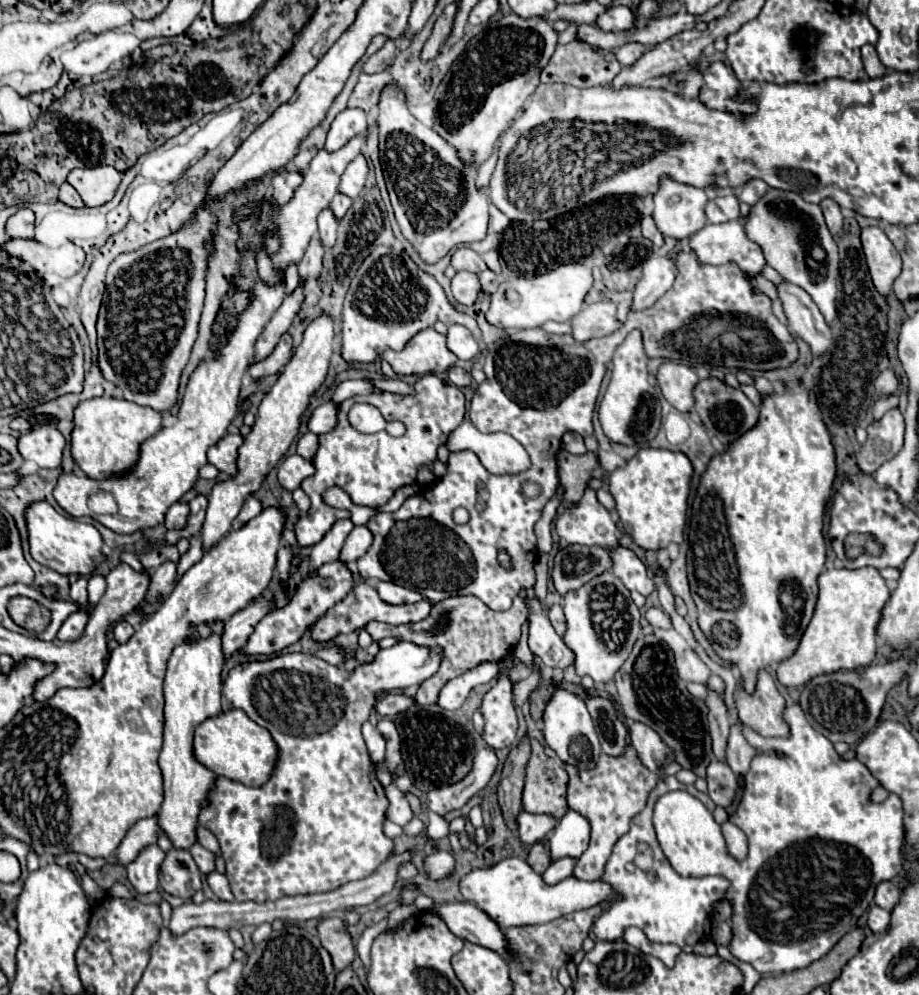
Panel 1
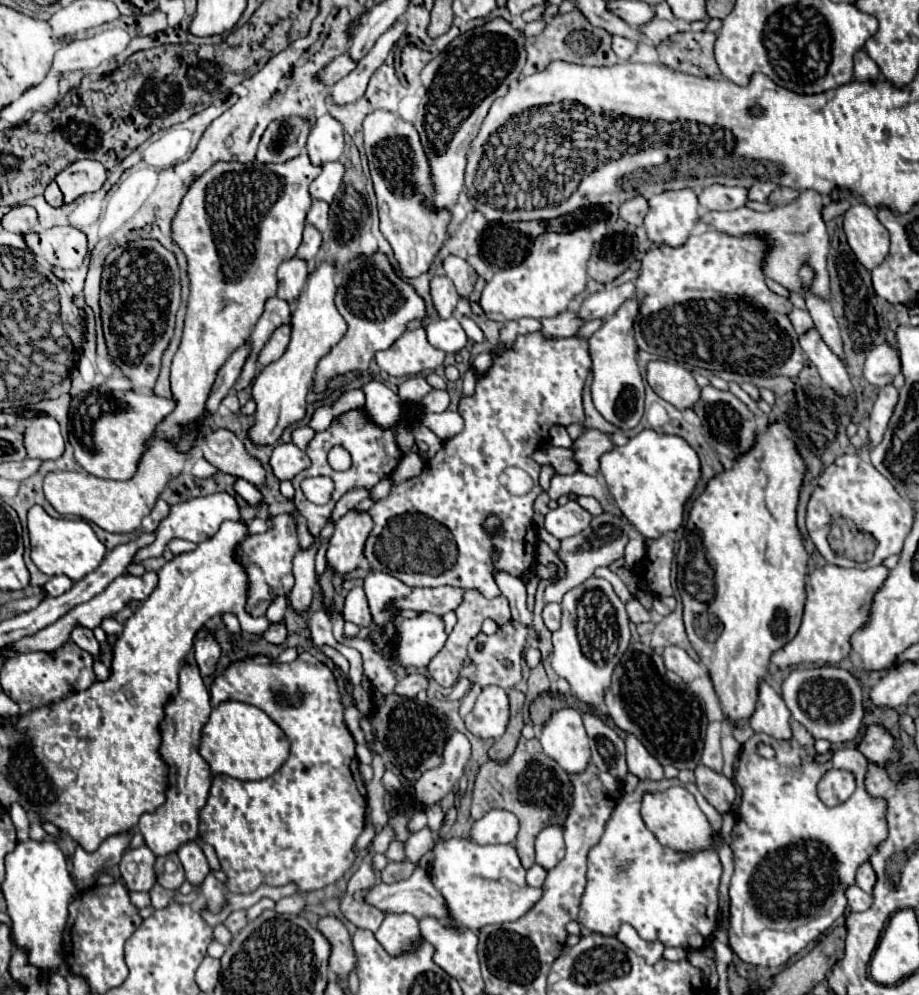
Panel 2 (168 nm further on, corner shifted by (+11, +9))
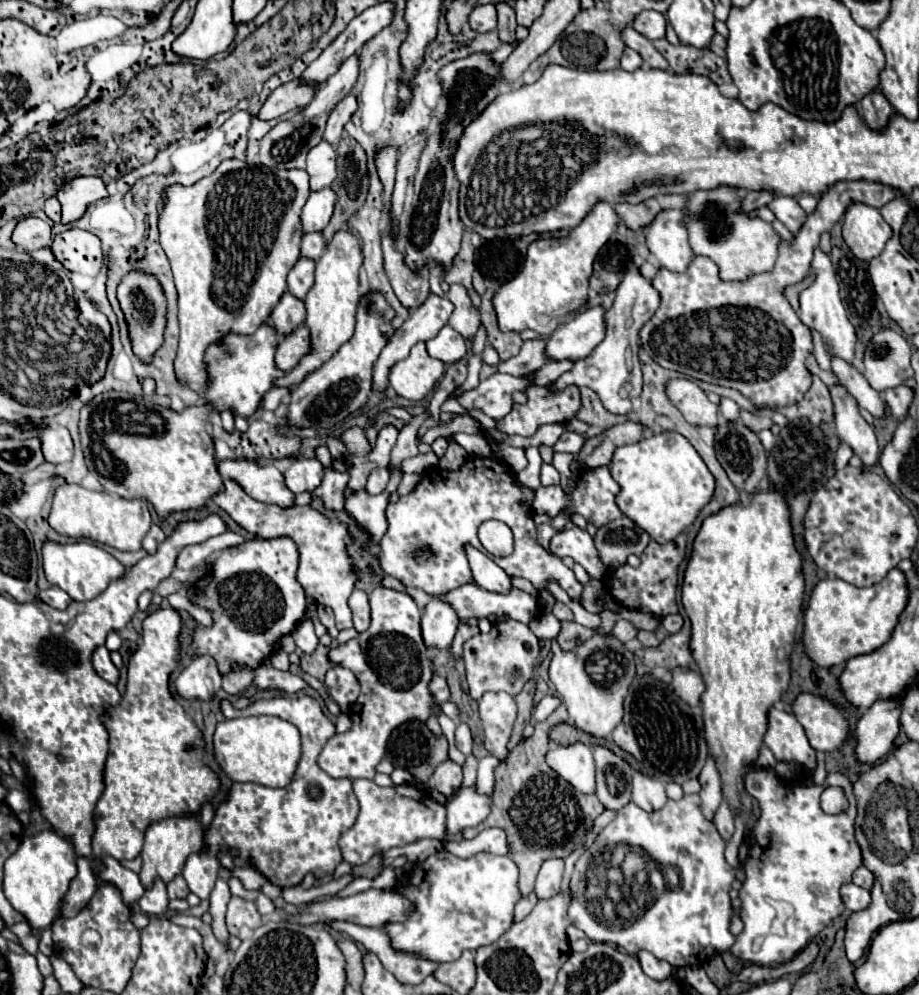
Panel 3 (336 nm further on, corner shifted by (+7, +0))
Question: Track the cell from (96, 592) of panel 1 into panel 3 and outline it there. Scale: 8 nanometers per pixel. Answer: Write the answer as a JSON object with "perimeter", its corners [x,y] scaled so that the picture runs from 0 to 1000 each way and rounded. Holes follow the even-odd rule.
{"perimeter":[[[108,649],[101,657],[101,669],[106,673],[106,677],[116,683],[119,687],[127,687],[129,685],[129,673],[125,671],[125,667],[119,661],[119,653],[114,649]]]}

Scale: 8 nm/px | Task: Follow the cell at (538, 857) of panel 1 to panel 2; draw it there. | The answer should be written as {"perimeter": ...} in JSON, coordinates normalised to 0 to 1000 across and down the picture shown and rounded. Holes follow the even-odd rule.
{"perimeter":[[[569,743],[565,745],[560,757],[550,769],[541,769],[530,765],[523,775],[519,777],[517,791],[515,791],[515,805],[513,805],[513,821],[523,823],[526,817],[532,813],[552,813],[563,819],[565,823],[565,837],[560,845],[560,853],[571,873],[582,867],[582,841],[595,829],[610,829],[617,821],[621,811],[624,789],[619,785],[619,777],[613,775],[600,761],[595,761],[584,743]]]}

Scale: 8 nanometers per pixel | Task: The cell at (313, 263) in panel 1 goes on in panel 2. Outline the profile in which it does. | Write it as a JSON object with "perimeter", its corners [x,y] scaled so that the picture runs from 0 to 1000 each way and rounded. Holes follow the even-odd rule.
{"perimeter":[[[317,258],[317,260],[308,262],[301,272],[301,280],[304,280],[301,298],[310,301],[310,303],[323,301],[334,284],[334,278],[336,278],[336,266],[330,264],[330,260]]]}

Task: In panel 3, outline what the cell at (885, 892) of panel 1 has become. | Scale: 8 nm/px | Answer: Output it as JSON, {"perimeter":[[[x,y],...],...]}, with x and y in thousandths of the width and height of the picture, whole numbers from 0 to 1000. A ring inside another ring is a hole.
{"perimeter":[[[935,870],[930,876],[928,876],[928,886],[937,892],[948,892],[950,890],[950,878],[941,872],[941,870]]]}

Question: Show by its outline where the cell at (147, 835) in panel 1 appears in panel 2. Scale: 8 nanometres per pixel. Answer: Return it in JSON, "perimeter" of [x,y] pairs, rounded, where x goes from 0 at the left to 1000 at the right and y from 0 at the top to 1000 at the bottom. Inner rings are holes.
{"perimeter":[[[143,835],[121,839],[101,857],[95,857],[88,851],[84,851],[84,855],[79,859],[79,877],[77,879],[79,879],[79,885],[86,895],[97,893],[101,889],[101,881],[106,877],[112,877],[132,865],[134,857],[138,855],[138,851],[143,847],[143,839],[145,839]]]}

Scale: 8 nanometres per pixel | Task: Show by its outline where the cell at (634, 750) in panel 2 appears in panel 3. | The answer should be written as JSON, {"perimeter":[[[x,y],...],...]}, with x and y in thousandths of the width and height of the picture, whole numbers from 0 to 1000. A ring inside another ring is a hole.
{"perimeter":[[[691,776],[691,780],[689,780],[689,806],[704,816],[719,814],[726,806],[726,798],[724,798],[721,788],[708,780]]]}

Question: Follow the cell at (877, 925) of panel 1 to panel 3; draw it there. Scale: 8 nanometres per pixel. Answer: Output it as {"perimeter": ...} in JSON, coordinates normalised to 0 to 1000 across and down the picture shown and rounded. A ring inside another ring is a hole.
{"perimeter":[[[917,888],[917,892],[915,892],[915,903],[917,903],[917,909],[922,911],[922,915],[926,915],[926,917],[941,915],[941,913],[948,909],[946,894],[935,892],[935,890],[930,890],[930,888]]]}

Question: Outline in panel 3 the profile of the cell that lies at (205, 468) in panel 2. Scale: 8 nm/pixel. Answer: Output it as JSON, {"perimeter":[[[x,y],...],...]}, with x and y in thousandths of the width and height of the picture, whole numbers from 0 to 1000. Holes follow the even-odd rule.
{"perimeter":[[[245,482],[245,494],[236,496],[232,505],[247,515],[264,533],[271,537],[277,537],[280,541],[295,543],[299,539],[312,539],[323,547],[325,553],[325,573],[323,573],[323,585],[330,589],[336,603],[343,607],[358,609],[365,615],[367,631],[375,633],[382,631],[382,611],[378,609],[378,601],[382,599],[388,577],[386,567],[380,557],[380,549],[384,545],[384,539],[378,533],[375,525],[358,523],[354,517],[338,509],[319,509],[319,511],[304,511],[299,507],[286,507],[277,501],[273,501],[256,482]]]}

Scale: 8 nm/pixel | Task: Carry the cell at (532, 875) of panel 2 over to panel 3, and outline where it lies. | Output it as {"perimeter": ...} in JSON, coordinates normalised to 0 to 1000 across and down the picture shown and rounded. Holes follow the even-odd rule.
{"perimeter":[[[576,898],[576,901],[571,901],[571,903],[567,903],[565,907],[563,907],[563,911],[560,911],[560,917],[558,917],[558,927],[565,927],[565,925],[569,925],[576,917],[578,917],[578,913],[584,909],[584,903],[582,903],[582,898]]]}

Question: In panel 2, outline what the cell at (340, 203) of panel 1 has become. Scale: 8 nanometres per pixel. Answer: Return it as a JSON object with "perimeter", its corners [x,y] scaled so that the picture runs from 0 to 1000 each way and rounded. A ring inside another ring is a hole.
{"perimeter":[[[343,202],[341,206],[338,206],[338,212],[334,214],[334,222],[338,224],[338,226],[343,226],[345,230],[354,230],[356,228],[356,224],[358,224],[358,218],[356,218],[356,214],[358,214],[358,204],[351,204],[351,202]]]}

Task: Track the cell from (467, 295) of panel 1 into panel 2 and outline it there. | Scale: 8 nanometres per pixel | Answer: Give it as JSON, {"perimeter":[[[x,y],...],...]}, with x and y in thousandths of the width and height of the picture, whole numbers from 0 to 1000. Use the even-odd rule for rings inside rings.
{"perimeter":[[[473,276],[469,280],[469,296],[480,321],[486,321],[495,315],[499,294],[495,292],[495,286],[491,284],[491,280],[486,280],[486,276]]]}

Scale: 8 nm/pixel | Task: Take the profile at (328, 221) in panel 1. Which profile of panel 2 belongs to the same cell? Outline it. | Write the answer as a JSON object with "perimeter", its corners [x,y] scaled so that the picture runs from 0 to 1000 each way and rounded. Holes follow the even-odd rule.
{"perimeter":[[[334,224],[334,226],[332,226],[332,232],[330,232],[330,244],[328,244],[325,250],[323,250],[323,258],[332,260],[334,264],[341,264],[347,248],[349,248],[349,242],[351,242],[349,232],[347,232],[343,226]]]}

